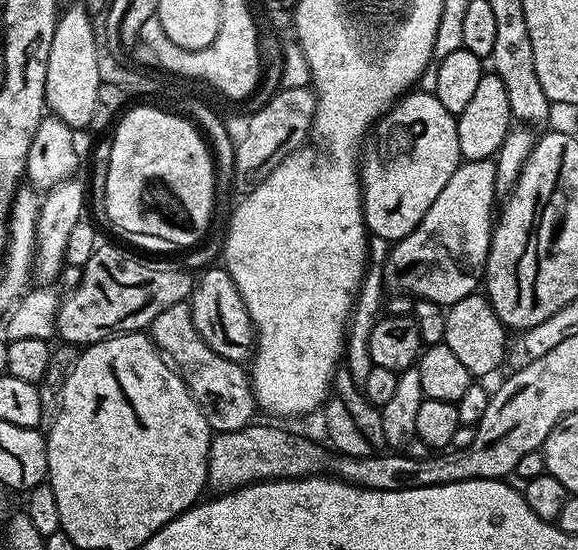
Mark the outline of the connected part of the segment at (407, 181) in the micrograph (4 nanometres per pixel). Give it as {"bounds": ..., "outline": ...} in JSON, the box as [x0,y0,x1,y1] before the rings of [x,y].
{"bounds":[360,92,461,244],"outline":[[[409,92],[380,117],[380,121],[372,127],[363,147],[360,160],[360,199],[364,209],[364,224],[372,238],[385,238],[390,244],[401,242],[418,224],[422,224],[422,216],[430,212],[430,204],[438,200],[442,188],[450,176],[461,164],[458,148],[457,115],[446,112],[437,100],[435,93],[416,94]]]}

